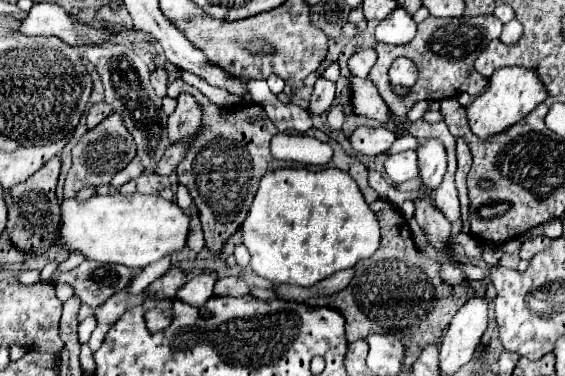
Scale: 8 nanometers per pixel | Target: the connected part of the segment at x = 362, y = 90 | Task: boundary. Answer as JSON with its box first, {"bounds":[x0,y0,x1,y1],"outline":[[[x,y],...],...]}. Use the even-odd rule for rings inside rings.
{"bounds":[348,76,404,128],"outline":[[[350,76],[348,82],[350,82],[350,96],[352,96],[352,112],[356,116],[366,116],[366,118],[378,120],[380,124],[394,122],[396,128],[404,126],[402,122],[390,118],[388,104],[380,96],[380,92],[378,92],[378,88],[376,88],[376,84],[372,80]]]}

